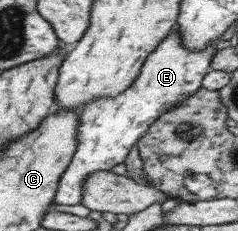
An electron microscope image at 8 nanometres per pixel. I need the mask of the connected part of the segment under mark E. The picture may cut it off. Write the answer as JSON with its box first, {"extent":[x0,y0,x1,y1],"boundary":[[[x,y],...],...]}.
{"extent":[55,29,222,205],"boundary":[[[175,29],[169,31],[163,41],[145,57],[139,75],[133,83],[115,97],[99,97],[83,105],[79,110],[76,128],[76,147],[70,163],[60,175],[55,196],[55,205],[77,205],[82,199],[85,175],[91,171],[110,171],[114,165],[123,163],[131,147],[154,125],[159,115],[173,107],[179,107],[185,97],[200,88],[201,80],[211,71],[211,58],[222,45],[213,41],[207,49],[195,53],[181,45],[181,37]]]}

